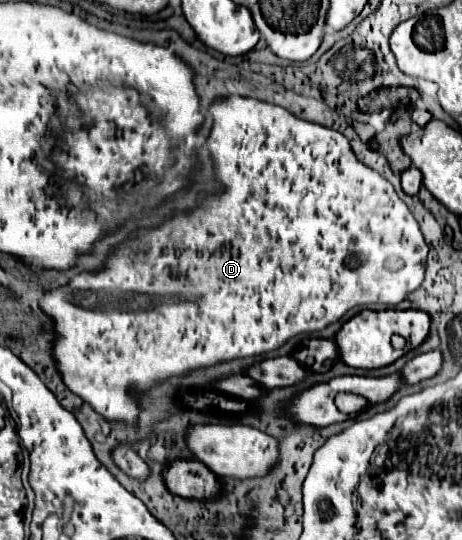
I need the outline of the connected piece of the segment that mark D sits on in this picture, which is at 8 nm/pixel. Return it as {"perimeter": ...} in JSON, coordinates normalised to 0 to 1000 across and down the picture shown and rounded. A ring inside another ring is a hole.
{"perimeter":[[[496,178],[487,185],[470,185],[461,193],[457,207],[461,207],[465,230],[461,230],[457,256],[448,259],[448,274],[465,296],[470,326],[487,341],[491,356],[478,367],[448,370],[439,389],[426,389],[413,400],[387,400],[387,404],[370,407],[366,415],[348,419],[344,426],[310,433],[305,448],[314,448],[314,452],[305,452],[305,459],[292,459],[292,467],[297,467],[292,481],[284,481],[284,485],[271,481],[271,489],[240,493],[236,526],[227,522],[227,507],[171,507],[145,526],[145,537],[110,537],[97,544],[97,552],[89,559],[89,570],[97,570],[97,578],[106,578],[106,585],[115,585],[119,607],[128,619],[110,652],[115,652],[115,663],[123,667],[128,689],[136,693],[136,707],[145,711],[145,719],[154,726],[162,726],[171,737],[193,744],[232,778],[266,778],[266,781],[297,778],[301,748],[275,730],[275,719],[288,711],[314,719],[314,715],[340,711],[353,700],[396,693],[418,681],[439,681],[439,678],[457,678],[465,670],[535,663],[539,656],[569,656],[569,652],[595,648],[639,619],[699,611],[703,604],[729,596],[751,574],[760,574],[768,567],[799,567],[799,563],[855,567],[855,563],[872,559],[881,552],[881,544],[903,537],[916,522],[929,456],[916,444],[903,407],[894,404],[894,396],[885,393],[877,374],[855,359],[851,344],[820,319],[794,311],[790,304],[781,304],[768,293],[768,285],[742,248],[734,248],[716,237],[703,237],[695,230],[647,222],[608,196],[556,189],[548,181]],[[439,433],[452,433],[452,437],[483,433],[491,441],[491,448],[478,459],[470,459],[457,474],[448,474],[444,470],[448,437],[439,437]]]}

